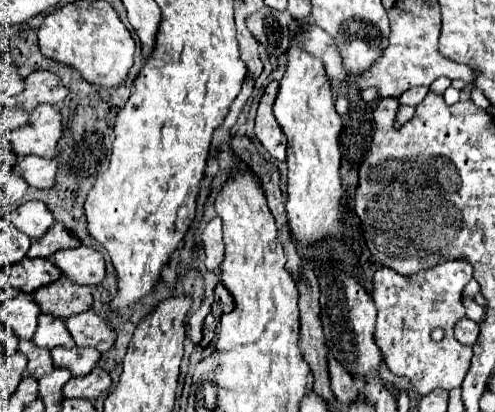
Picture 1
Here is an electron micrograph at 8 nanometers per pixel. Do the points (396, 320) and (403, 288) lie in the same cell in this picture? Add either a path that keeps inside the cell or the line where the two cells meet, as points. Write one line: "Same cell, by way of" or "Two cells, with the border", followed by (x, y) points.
Same cell, by way of (403, 305)

